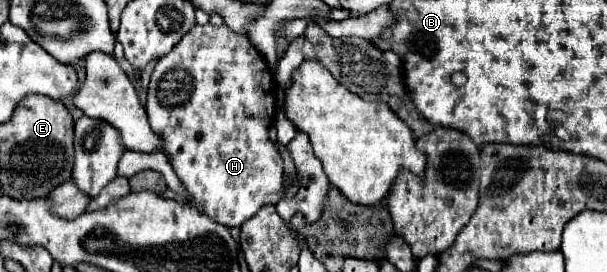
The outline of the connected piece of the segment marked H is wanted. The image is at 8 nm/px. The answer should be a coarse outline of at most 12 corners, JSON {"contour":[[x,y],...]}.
{"contour":[[195,25],[145,109],[191,207],[239,227],[285,197],[275,81]]}

